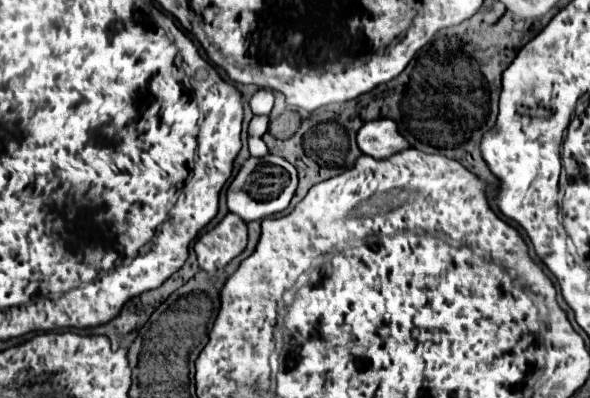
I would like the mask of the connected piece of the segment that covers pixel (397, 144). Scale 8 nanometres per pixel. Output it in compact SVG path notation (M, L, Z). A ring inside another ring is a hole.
M388 118L366 122L358 130L356 142L364 154L374 158L388 158L390 154L408 148L408 142L398 134L396 122Z

